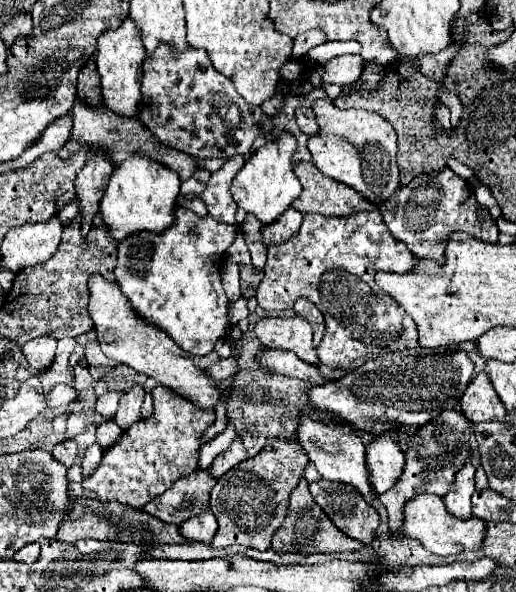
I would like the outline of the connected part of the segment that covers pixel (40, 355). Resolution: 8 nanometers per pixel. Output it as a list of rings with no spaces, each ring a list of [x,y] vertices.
[[[42,335],[36,337],[32,341],[28,341],[22,347],[22,353],[26,357],[26,361],[30,363],[30,367],[34,369],[44,369],[50,365],[50,361],[54,359],[56,353],[56,339],[52,335]]]

